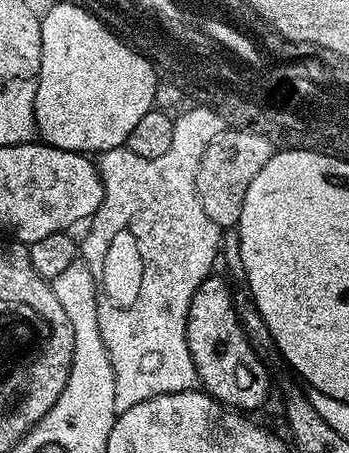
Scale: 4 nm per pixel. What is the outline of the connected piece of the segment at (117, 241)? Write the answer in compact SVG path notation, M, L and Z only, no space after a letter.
M190 106L187 112L177 113L174 116L174 137L172 146L168 146L168 151L160 154L160 158L140 158L140 154L132 154L130 149L123 146L113 148L101 153L97 157L96 163L98 173L102 175L102 185L104 186L104 198L102 206L94 213L92 223L89 225L90 233L86 236L86 241L81 241L80 256L92 270L92 278L98 287L98 305L96 306L96 318L100 318L100 338L104 338L104 346L108 350L108 358L112 362L112 370L116 374L116 410L118 413L124 410L132 410L140 402L148 398L156 398L160 394L172 394L173 392L188 392L198 384L196 366L192 362L192 354L188 350L188 338L186 337L186 323L188 322L188 310L192 306L192 294L200 286L200 282L207 280L215 271L214 259L218 256L218 243L221 242L223 233L216 222L204 212L204 206L200 206L200 198L196 190L196 170L200 158L204 158L204 148L212 138L216 138L224 130L222 116L210 106Z

